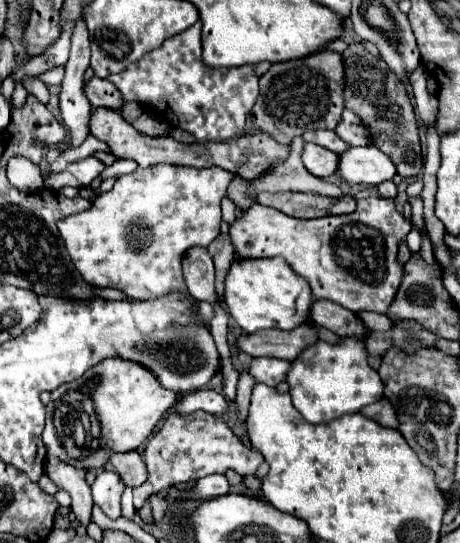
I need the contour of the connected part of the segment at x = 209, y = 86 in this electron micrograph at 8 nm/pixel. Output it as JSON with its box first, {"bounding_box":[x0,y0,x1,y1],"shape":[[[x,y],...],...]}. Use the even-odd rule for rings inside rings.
{"bounding_box":[108,22,258,142],"shape":[[[200,22],[190,26],[186,32],[180,32],[178,36],[172,36],[158,48],[158,52],[150,52],[150,56],[142,56],[138,64],[130,64],[124,72],[118,76],[110,76],[108,80],[122,92],[126,102],[136,102],[144,108],[152,106],[152,110],[160,112],[160,120],[168,122],[170,126],[182,128],[190,132],[198,142],[210,142],[210,140],[232,140],[242,134],[244,122],[248,112],[252,110],[256,98],[258,98],[258,74],[256,64],[244,64],[236,68],[210,68],[202,62],[202,40],[200,40]]]}

